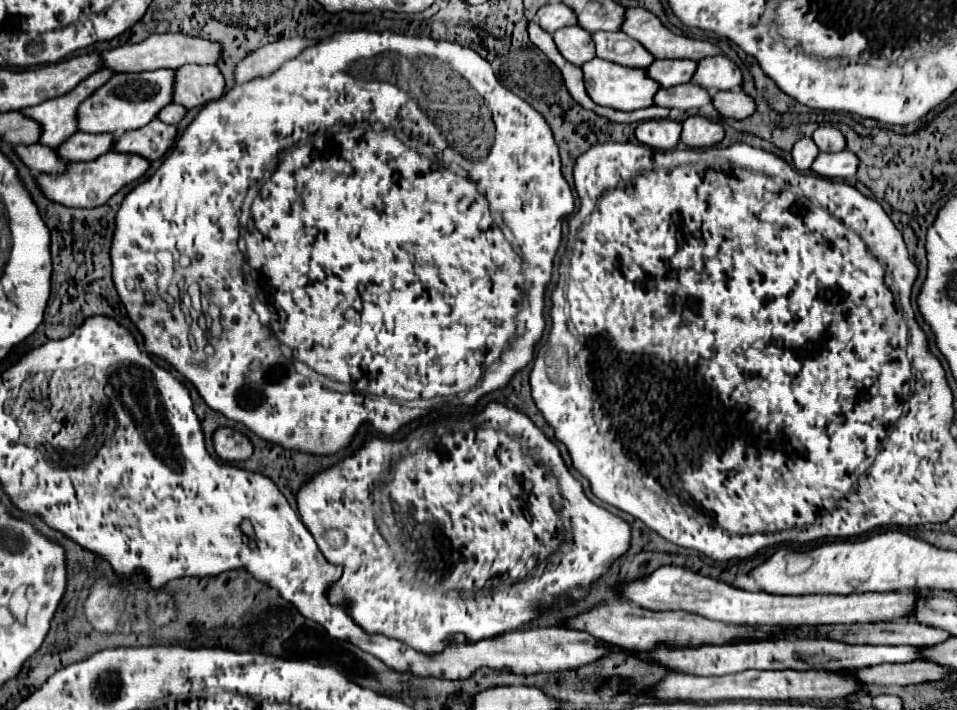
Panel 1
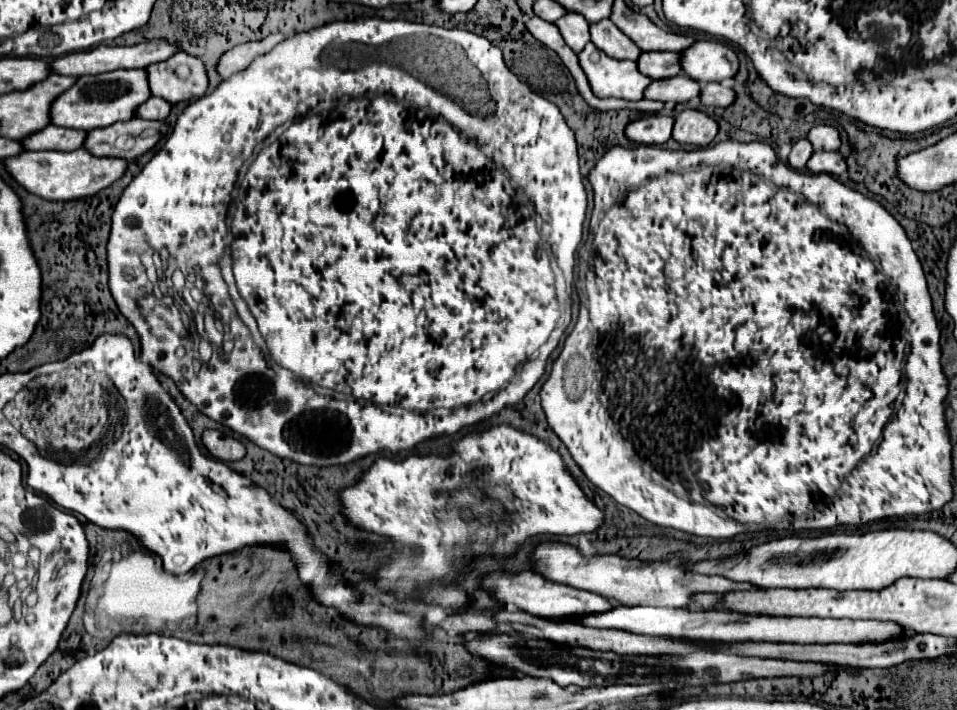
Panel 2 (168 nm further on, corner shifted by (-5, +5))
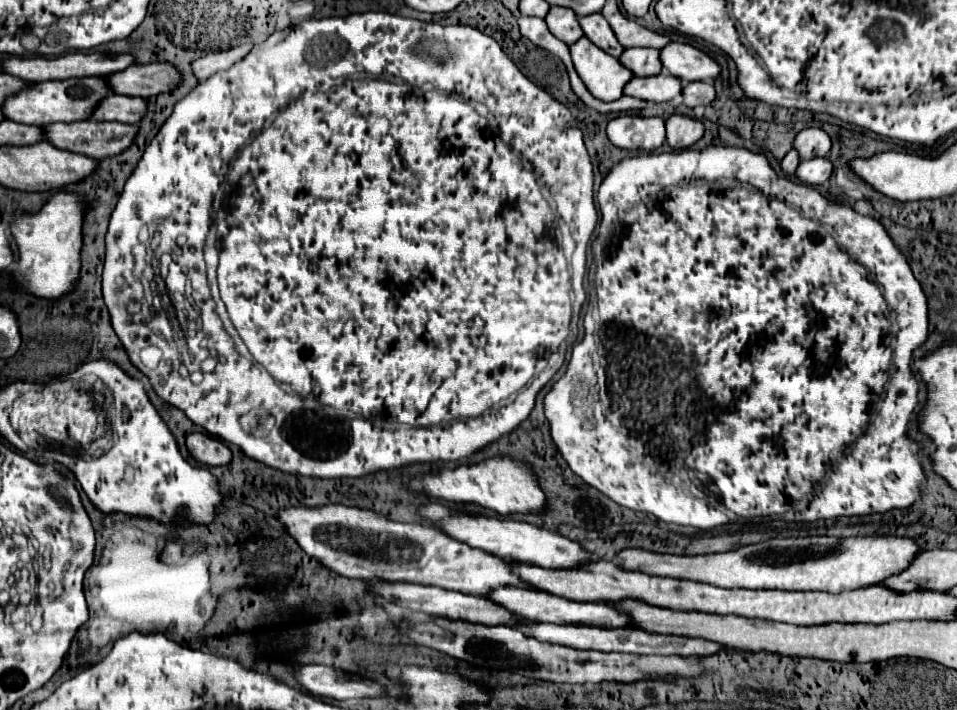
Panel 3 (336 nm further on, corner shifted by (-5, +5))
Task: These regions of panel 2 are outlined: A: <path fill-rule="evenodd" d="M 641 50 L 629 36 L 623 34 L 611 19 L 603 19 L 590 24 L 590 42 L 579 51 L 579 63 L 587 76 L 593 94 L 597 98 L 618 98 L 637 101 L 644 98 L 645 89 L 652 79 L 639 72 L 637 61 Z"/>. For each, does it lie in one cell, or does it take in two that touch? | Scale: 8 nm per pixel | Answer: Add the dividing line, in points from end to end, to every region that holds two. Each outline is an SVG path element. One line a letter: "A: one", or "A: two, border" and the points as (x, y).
A: two, border (590, 42), (610, 57), (635, 61)

